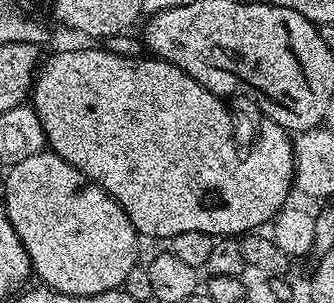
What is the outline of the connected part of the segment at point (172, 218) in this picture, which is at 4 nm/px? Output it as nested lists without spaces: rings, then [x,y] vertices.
[[[68,49],[65,53],[56,53],[41,64],[30,94],[30,104],[42,123],[47,148],[66,159],[78,171],[88,176],[89,181],[100,185],[126,211],[130,223],[141,238],[161,237],[167,239],[182,235],[182,231],[202,231],[213,235],[243,235],[259,230],[260,225],[267,226],[279,211],[289,204],[288,192],[293,192],[296,176],[296,155],[294,141],[289,130],[267,119],[261,120],[256,129],[256,138],[248,145],[245,153],[240,153],[236,142],[236,129],[232,126],[232,113],[223,105],[221,98],[212,93],[202,83],[198,83],[183,69],[174,67],[168,61],[159,60],[151,55],[144,57],[123,57],[120,53],[111,53],[108,49]]]

